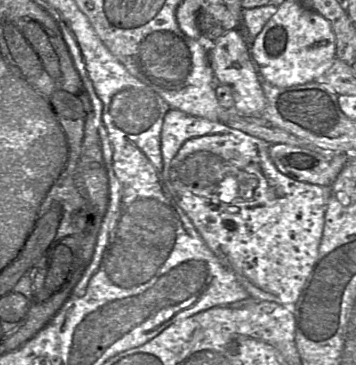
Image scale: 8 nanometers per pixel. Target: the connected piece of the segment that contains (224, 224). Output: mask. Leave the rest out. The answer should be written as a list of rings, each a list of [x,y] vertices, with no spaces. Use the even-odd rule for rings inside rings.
[[[171,108],[161,130],[162,183],[168,196],[185,212],[209,249],[258,301],[292,307],[319,254],[330,187],[302,182],[281,173],[269,156],[270,143],[222,122]]]

